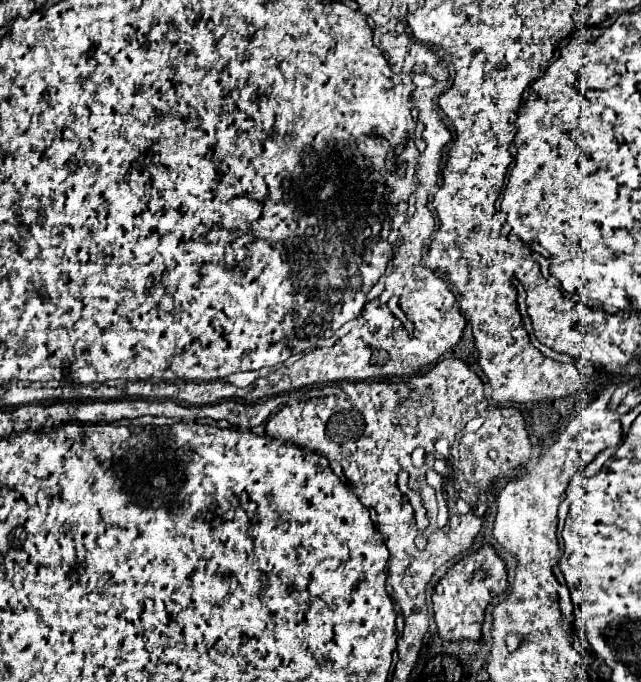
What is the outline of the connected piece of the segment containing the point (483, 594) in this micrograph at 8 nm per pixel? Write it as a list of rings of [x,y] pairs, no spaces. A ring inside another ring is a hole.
[[[485,544],[479,552],[463,558],[453,568],[447,570],[447,574],[439,580],[433,592],[433,612],[437,622],[437,632],[447,642],[459,642],[459,640],[479,640],[481,638],[481,626],[485,620],[485,610],[489,602],[503,594],[507,590],[507,570],[505,562],[497,556],[497,552]],[[481,570],[485,572],[485,578],[475,580],[473,574]]]

